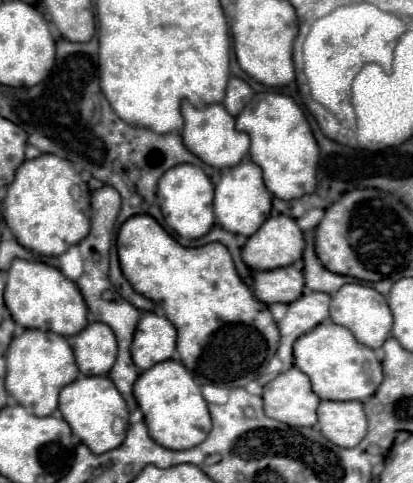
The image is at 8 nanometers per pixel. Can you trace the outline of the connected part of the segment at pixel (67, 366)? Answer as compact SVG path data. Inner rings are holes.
M24 330L14 338L6 352L6 390L20 406L36 416L50 416L58 408L60 390L78 378L78 366L66 338L44 334L40 330Z

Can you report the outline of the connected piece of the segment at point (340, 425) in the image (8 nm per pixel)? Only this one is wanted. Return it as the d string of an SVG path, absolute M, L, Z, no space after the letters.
M320 402L318 430L340 448L358 446L366 436L366 414L362 402Z

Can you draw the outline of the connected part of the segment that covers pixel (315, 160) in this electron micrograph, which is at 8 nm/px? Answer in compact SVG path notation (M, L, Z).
M260 92L236 118L236 128L250 136L252 162L262 168L266 188L280 200L296 200L316 188L320 150L300 106L278 92Z

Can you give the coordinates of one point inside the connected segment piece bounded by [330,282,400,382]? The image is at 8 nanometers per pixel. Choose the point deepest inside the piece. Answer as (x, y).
(365, 312)

